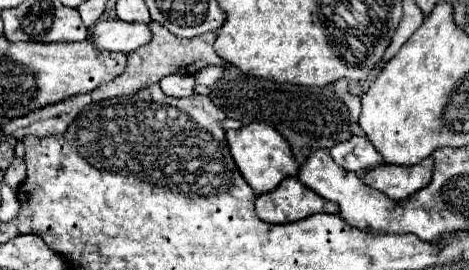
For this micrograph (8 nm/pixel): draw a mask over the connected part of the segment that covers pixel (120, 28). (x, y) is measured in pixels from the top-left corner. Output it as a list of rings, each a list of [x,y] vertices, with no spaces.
[[[106,19],[98,21],[90,29],[88,41],[102,51],[122,51],[122,53],[132,53],[140,45],[148,43],[152,37],[148,25],[134,25],[134,23],[124,23],[118,19]]]

